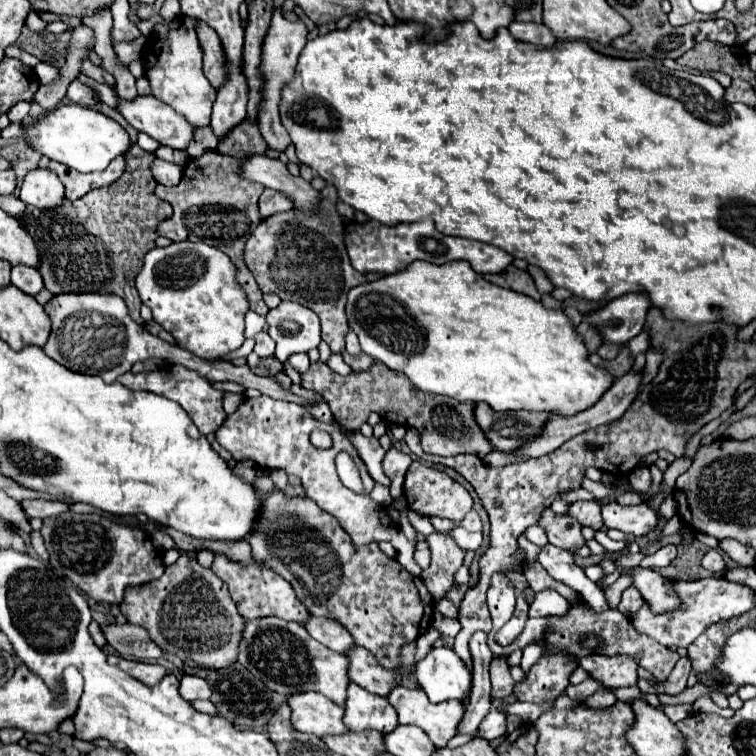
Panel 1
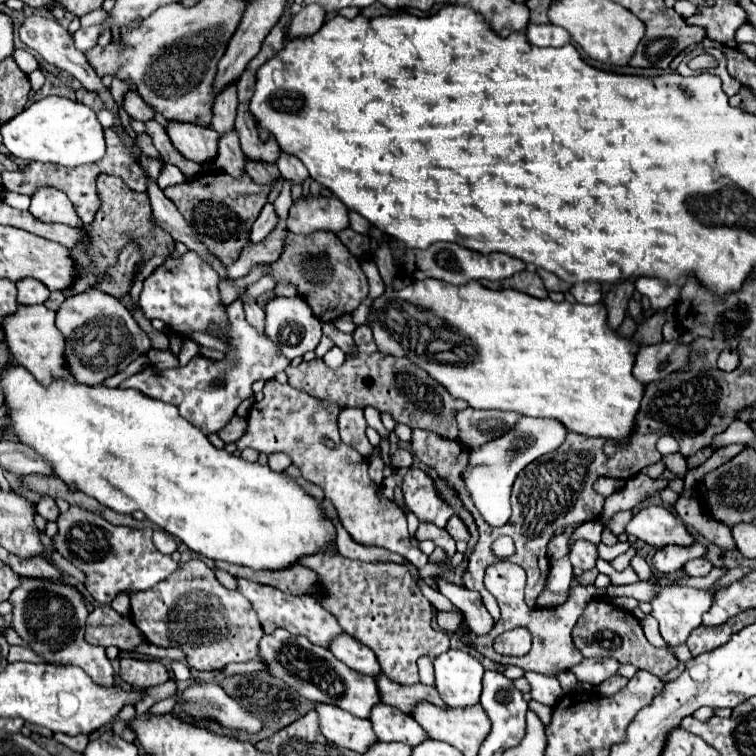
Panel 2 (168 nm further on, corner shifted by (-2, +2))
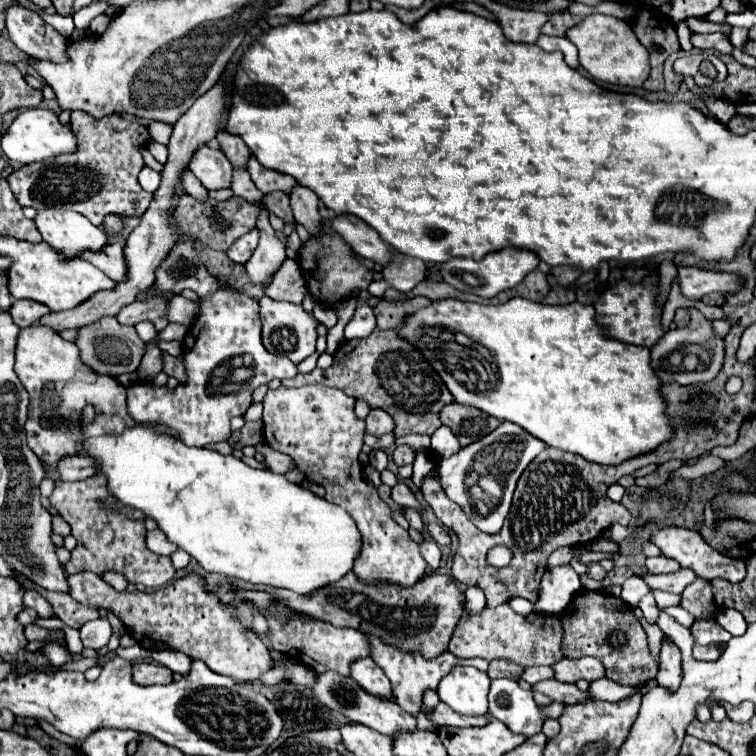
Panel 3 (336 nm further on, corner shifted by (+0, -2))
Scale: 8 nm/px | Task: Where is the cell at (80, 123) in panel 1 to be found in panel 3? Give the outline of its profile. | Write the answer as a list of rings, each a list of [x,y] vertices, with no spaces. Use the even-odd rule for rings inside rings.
[[[34,108],[34,110],[20,112],[12,120],[8,130],[2,134],[2,150],[14,162],[32,164],[32,162],[48,160],[52,156],[76,152],[78,148],[76,148],[76,136],[72,134],[70,126],[62,126],[58,122],[58,116],[52,110],[48,110],[48,108]]]

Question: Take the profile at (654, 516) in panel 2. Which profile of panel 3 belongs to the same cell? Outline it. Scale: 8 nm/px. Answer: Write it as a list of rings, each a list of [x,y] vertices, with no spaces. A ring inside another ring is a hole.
[[[662,528],[654,534],[652,542],[664,552],[664,556],[676,560],[682,568],[692,568],[698,578],[702,580],[714,580],[714,578],[724,578],[728,582],[740,582],[746,576],[746,562],[744,560],[734,560],[718,550],[714,550],[706,540],[696,532],[696,530],[684,530],[684,528]]]

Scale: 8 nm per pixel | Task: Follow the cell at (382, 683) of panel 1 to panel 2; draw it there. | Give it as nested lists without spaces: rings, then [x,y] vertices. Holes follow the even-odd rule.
[[[382,672],[382,676],[376,676],[374,680],[378,684],[378,692],[382,692],[382,702],[400,708],[406,714],[412,712],[412,708],[414,708],[414,704],[418,700],[428,700],[432,704],[444,706],[444,702],[440,700],[440,696],[438,696],[438,692],[436,692],[434,686],[426,686],[422,682],[412,684],[412,686],[394,684],[384,672]]]

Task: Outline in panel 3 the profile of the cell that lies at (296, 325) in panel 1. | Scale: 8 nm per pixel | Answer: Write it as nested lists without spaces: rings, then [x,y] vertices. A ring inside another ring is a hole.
[[[264,296],[260,300],[260,320],[262,320],[262,344],[264,348],[268,348],[268,352],[284,356],[294,364],[298,364],[316,350],[316,338],[318,338],[316,320],[302,306],[296,306],[292,302],[268,300]]]

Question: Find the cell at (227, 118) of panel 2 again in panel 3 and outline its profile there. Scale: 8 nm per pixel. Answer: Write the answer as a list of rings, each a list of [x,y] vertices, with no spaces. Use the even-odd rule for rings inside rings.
[[[222,130],[216,138],[218,138],[220,146],[222,146],[222,152],[224,152],[226,158],[230,160],[230,164],[232,164],[234,168],[244,168],[244,170],[246,170],[248,156],[250,156],[248,146],[246,146],[240,138],[236,138],[236,136],[232,136],[232,134],[224,132],[224,130]]]

